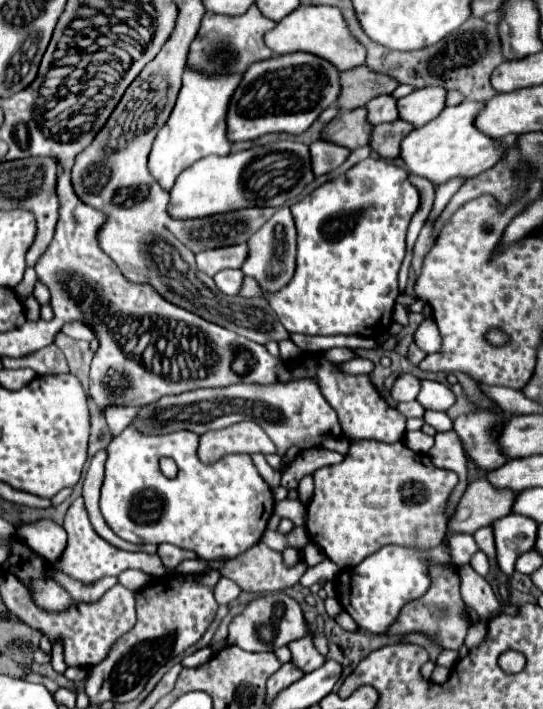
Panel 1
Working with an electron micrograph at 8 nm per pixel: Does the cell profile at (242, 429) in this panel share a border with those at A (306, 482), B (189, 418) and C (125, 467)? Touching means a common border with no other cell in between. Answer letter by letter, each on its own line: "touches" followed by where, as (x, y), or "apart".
A: apart
B: touches (246, 420)
C: touches (219, 457)

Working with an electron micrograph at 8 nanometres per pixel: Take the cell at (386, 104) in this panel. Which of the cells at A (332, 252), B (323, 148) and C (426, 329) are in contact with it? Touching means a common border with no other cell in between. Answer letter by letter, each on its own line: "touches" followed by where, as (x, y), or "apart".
A: apart
B: apart
C: apart

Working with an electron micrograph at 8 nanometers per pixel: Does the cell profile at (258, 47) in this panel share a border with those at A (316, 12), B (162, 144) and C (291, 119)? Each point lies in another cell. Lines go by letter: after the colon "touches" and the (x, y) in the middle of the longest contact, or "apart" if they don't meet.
A: touches (265, 41)
B: touches (212, 74)
C: touches (257, 62)

